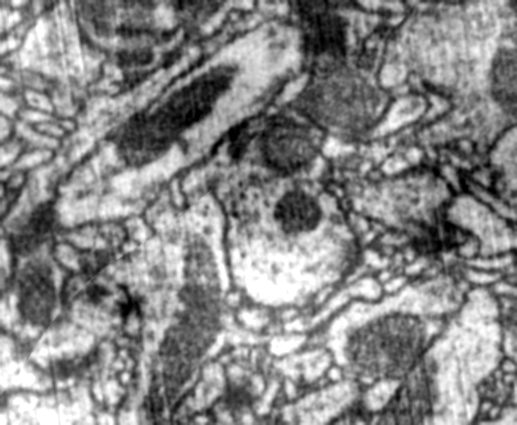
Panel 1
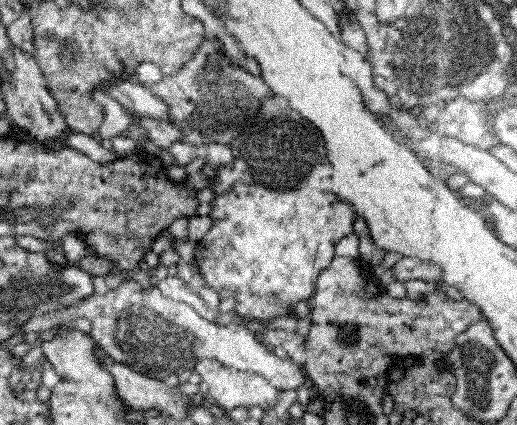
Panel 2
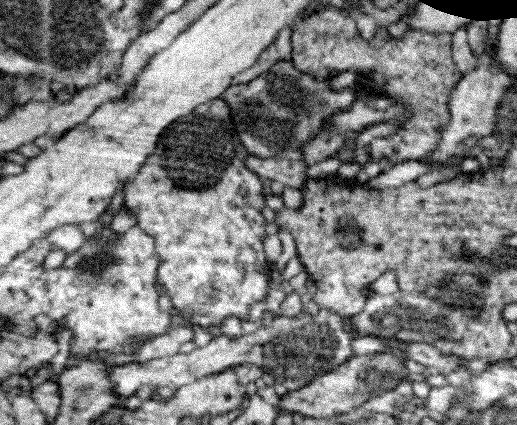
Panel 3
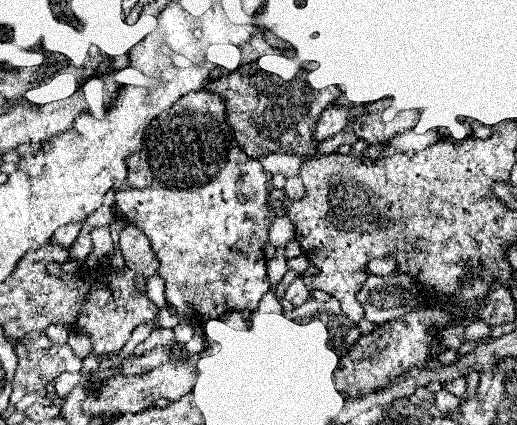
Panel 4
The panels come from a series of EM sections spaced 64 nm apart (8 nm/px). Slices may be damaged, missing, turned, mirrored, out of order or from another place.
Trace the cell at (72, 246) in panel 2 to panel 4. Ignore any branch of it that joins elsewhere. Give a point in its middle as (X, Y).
(380, 267)

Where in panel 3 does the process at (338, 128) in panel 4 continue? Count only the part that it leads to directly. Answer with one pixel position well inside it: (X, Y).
(327, 143)

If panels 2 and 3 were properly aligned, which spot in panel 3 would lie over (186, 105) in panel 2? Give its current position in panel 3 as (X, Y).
(290, 118)

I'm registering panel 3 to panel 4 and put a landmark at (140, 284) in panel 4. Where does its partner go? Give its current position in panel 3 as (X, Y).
(143, 281)

